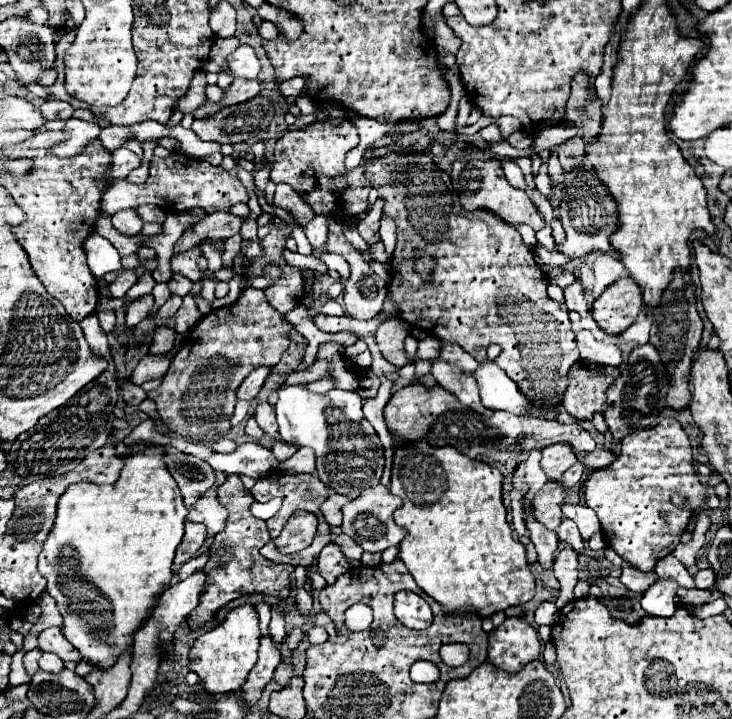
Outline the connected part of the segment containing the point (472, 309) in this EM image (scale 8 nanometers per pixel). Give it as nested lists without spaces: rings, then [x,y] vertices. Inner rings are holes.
[[[403,152],[375,158],[375,162],[367,166],[367,178],[385,200],[383,212],[389,214],[397,224],[397,246],[391,260],[393,278],[388,285],[397,316],[411,326],[419,326],[429,336],[459,344],[477,362],[487,360],[485,350],[489,344],[499,344],[503,352],[499,358],[495,358],[495,362],[501,366],[501,370],[505,370],[505,374],[509,374],[509,378],[513,378],[513,382],[517,382],[521,394],[529,398],[529,404],[547,406],[549,410],[557,408],[567,386],[569,368],[579,360],[579,352],[573,352],[577,344],[575,334],[571,332],[567,306],[553,302],[547,296],[547,278],[535,264],[533,252],[527,250],[519,232],[487,210],[465,212],[457,202],[457,194],[453,194],[449,174],[441,172],[433,164],[431,154]],[[415,250],[435,254],[433,282],[423,282],[413,270],[411,254]]]

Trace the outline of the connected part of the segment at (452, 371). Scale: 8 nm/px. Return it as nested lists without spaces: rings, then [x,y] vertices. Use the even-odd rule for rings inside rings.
[[[435,358],[433,366],[431,366],[431,374],[435,376],[439,386],[443,386],[445,390],[453,392],[465,406],[473,408],[475,412],[479,412],[483,416],[493,414],[493,410],[487,410],[485,406],[481,406],[477,380],[473,378],[471,372],[465,372],[465,370],[457,368],[457,366],[451,366],[443,358]]]

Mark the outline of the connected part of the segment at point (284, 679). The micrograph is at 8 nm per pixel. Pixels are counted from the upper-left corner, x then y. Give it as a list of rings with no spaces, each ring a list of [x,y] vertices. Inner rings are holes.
[[[289,662],[279,664],[279,668],[275,670],[275,680],[277,680],[279,684],[283,684],[283,686],[289,684],[291,676],[293,676],[293,664],[289,664]]]

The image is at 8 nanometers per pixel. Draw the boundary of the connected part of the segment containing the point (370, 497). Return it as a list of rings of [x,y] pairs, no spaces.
[[[377,484],[373,488],[367,488],[355,500],[351,500],[351,502],[345,504],[341,530],[345,534],[349,534],[355,542],[359,542],[363,550],[367,550],[367,552],[383,552],[389,546],[397,546],[403,540],[403,536],[405,536],[405,532],[401,530],[401,526],[397,526],[393,522],[393,512],[399,506],[401,506],[401,498],[393,496],[387,486]]]

